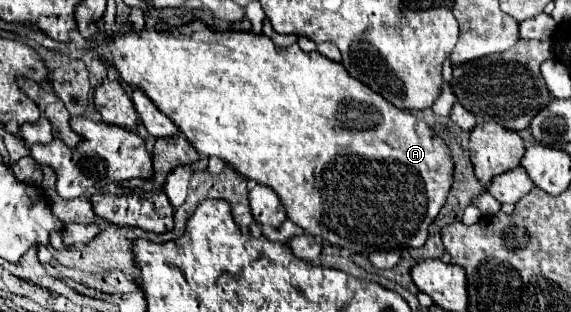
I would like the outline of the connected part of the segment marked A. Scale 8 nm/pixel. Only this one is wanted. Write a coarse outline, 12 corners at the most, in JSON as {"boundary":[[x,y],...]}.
{"boundary":[[204,20],[98,38],[306,234],[418,248],[446,144],[340,62]]}

